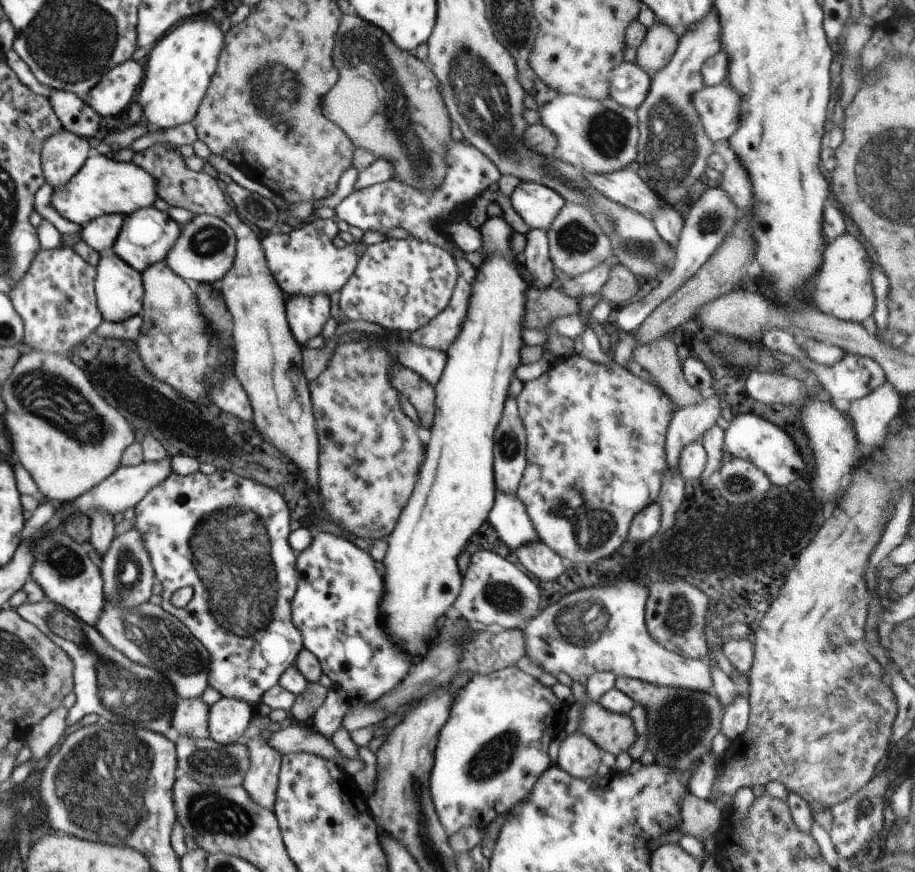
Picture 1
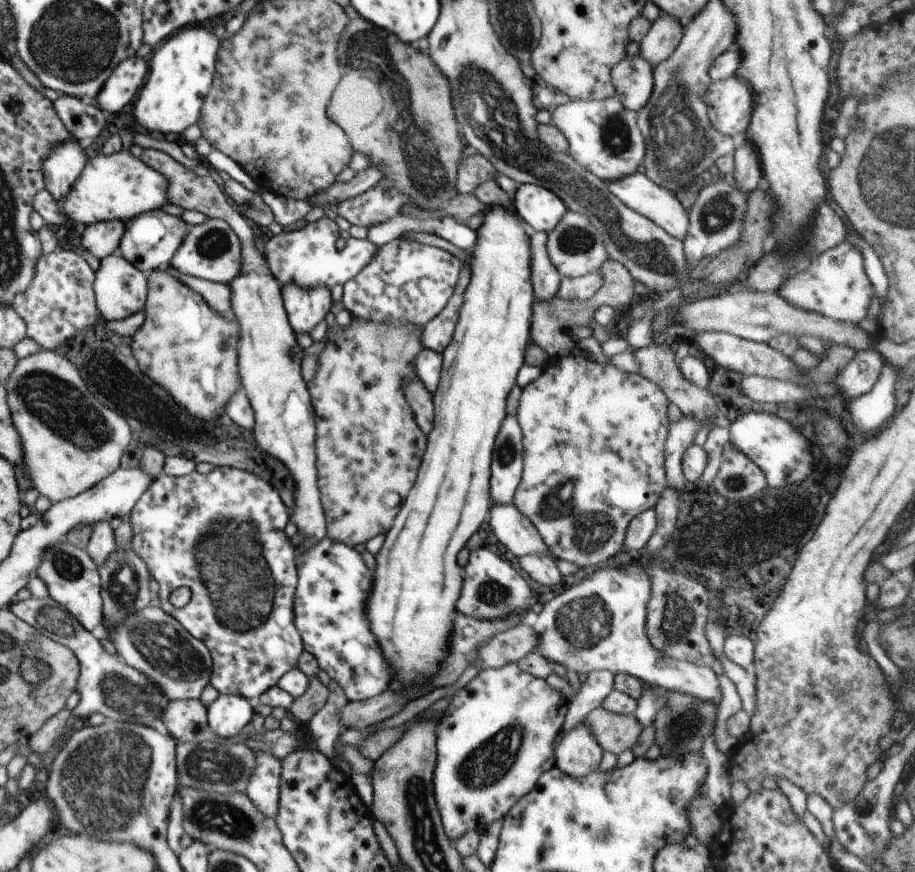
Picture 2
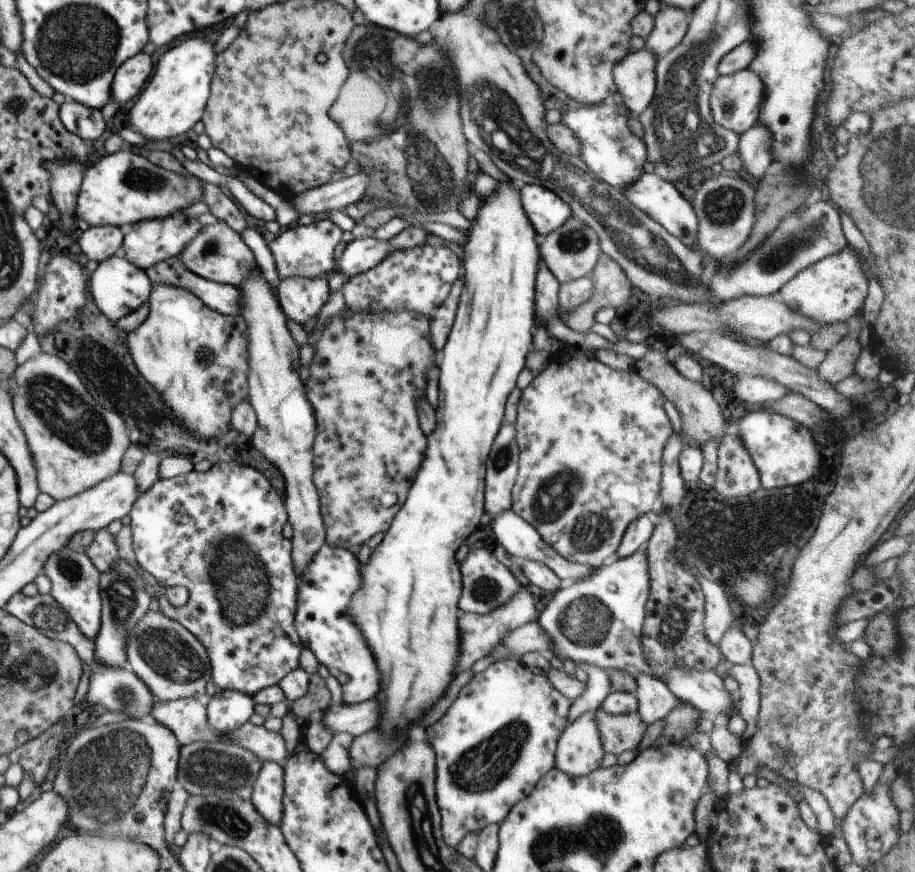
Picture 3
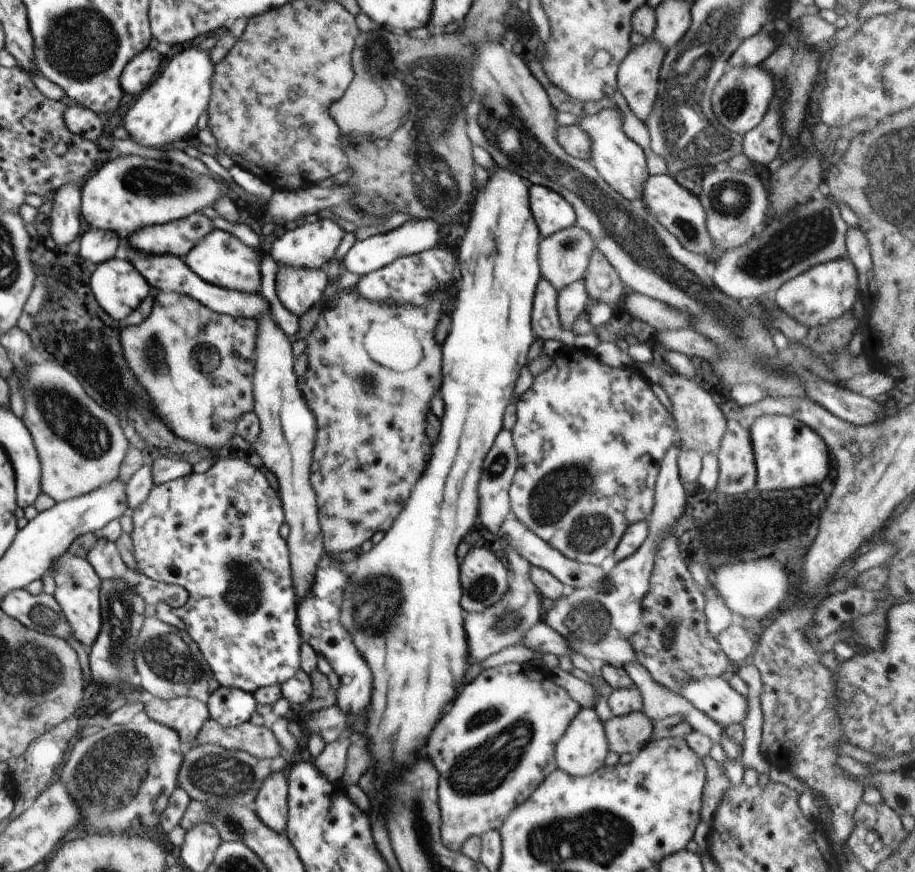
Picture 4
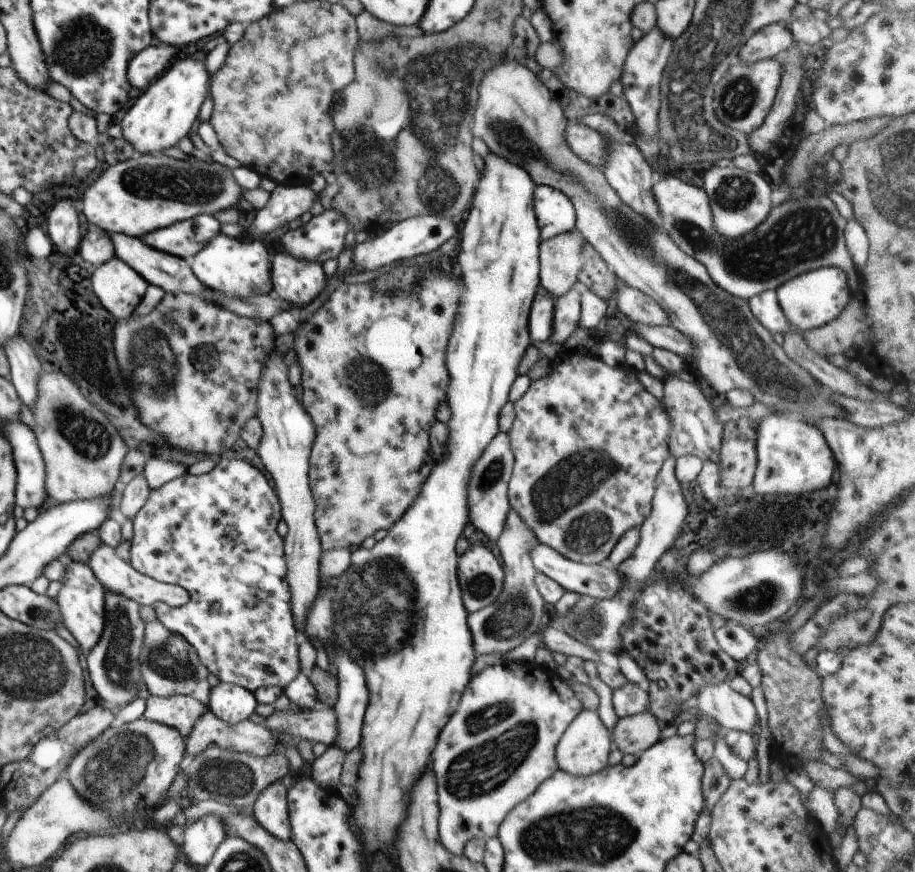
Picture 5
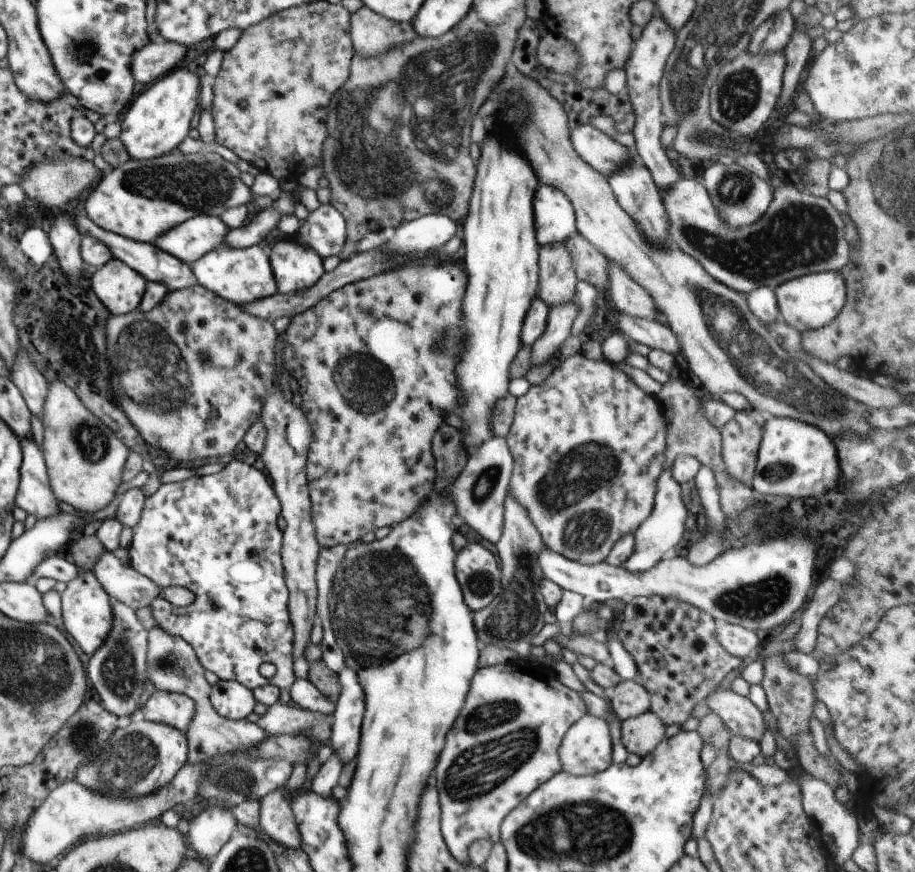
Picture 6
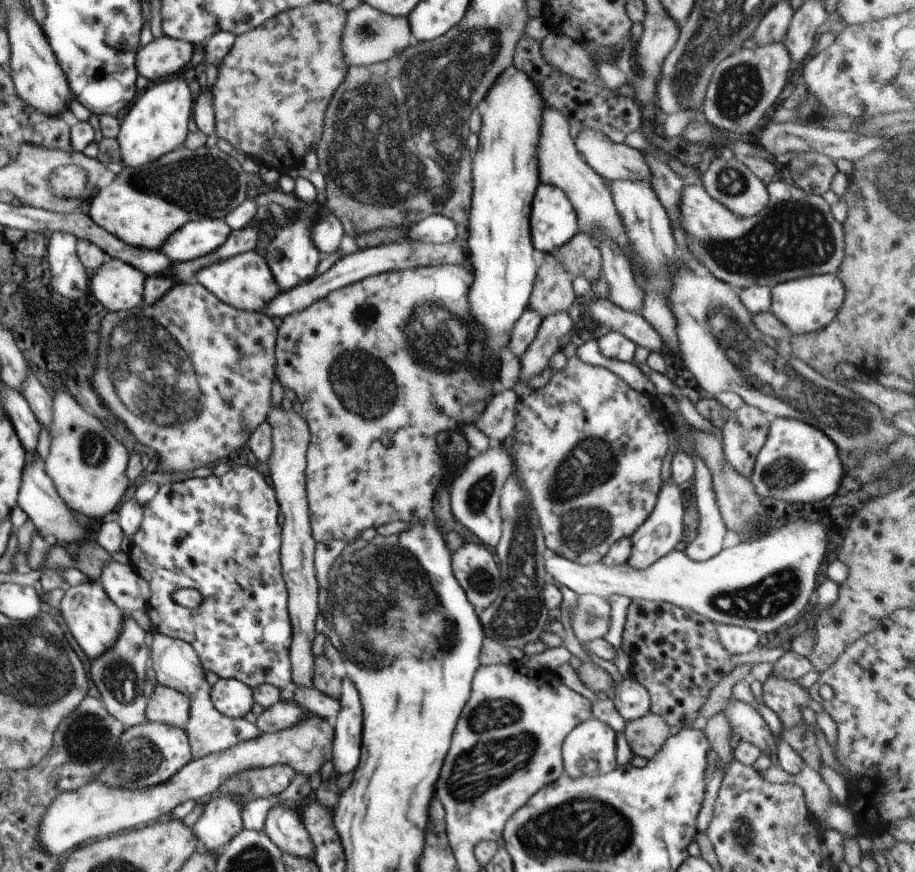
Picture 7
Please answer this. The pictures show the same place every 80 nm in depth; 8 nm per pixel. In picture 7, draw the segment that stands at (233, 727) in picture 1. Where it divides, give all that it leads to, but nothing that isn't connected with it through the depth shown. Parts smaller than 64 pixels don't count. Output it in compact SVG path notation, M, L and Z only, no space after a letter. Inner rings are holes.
M218 679L211 686L211 701L222 714L237 719L254 706L252 689L238 679Z

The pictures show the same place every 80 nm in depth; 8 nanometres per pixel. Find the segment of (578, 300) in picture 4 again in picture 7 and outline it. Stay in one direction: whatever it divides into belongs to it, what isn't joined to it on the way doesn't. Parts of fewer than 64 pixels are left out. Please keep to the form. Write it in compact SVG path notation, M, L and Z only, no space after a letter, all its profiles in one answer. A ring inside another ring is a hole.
M557 312L542 319L542 324L530 346L520 358L521 369L519 380L526 383L533 376L539 375L550 362L550 357L559 350L558 342L564 334L572 332L576 327L568 312Z

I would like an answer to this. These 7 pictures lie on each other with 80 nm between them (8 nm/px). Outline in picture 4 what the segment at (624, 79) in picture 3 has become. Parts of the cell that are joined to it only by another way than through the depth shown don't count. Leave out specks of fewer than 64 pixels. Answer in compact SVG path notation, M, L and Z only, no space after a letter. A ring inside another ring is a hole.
M646 39L643 44L633 45L626 58L619 64L617 88L622 92L630 110L644 123L653 112L659 91L659 72L665 59L667 48L656 39Z

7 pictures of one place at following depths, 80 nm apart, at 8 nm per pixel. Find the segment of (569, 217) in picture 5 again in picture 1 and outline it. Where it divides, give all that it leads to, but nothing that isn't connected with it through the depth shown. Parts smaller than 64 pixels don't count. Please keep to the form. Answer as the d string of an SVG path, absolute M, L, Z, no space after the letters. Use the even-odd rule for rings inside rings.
M519 181L509 197L514 210L529 229L547 231L566 200L555 190L535 181Z

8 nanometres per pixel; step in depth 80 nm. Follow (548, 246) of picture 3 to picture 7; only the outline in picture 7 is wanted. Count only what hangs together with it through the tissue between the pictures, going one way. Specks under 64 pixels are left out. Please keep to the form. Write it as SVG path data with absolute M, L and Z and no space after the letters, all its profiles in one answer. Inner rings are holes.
M544 253L538 258L538 280L534 282L528 308L544 319L557 312L567 312L577 296L573 276L562 268L555 253Z

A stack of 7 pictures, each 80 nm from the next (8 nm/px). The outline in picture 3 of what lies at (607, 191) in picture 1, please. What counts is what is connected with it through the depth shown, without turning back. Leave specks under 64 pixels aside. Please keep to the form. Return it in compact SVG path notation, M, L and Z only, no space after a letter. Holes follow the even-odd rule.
M644 173L622 194L641 211L650 215L652 220L662 225L671 235L679 238L687 247L694 247L698 236L699 218L693 203L690 203L676 189L674 182L667 181L656 173Z

